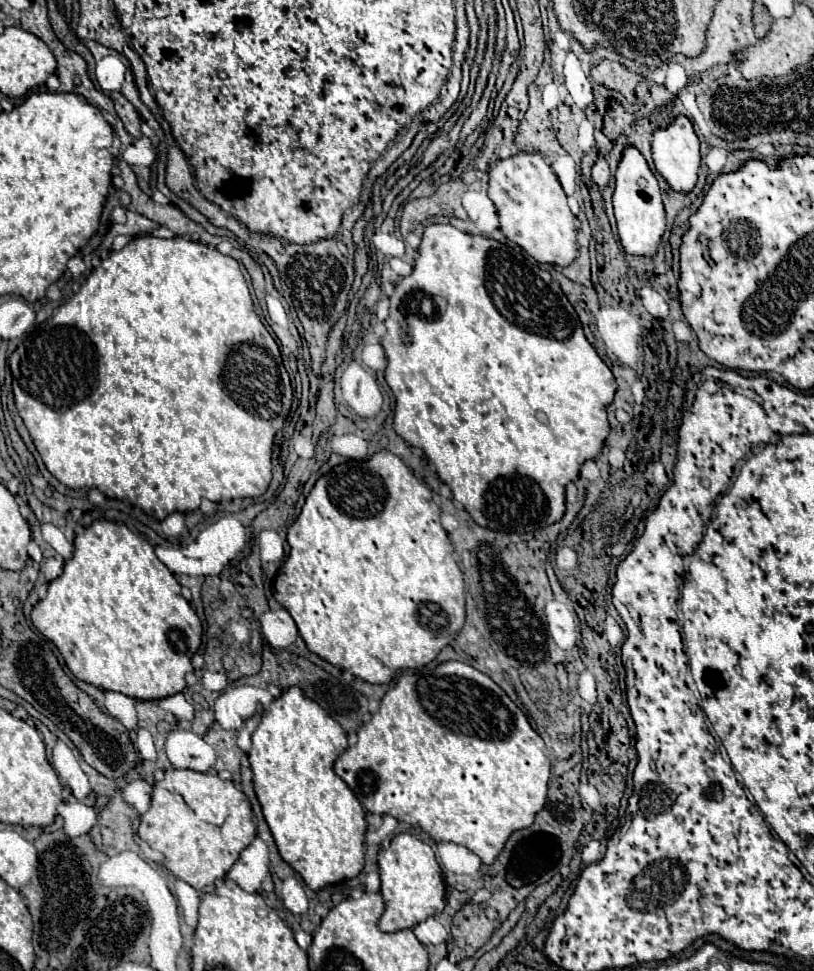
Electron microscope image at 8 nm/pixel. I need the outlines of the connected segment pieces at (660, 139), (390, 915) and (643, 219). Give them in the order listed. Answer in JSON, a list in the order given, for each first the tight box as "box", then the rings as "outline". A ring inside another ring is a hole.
[{"box":[652,115,700,193],"outline":[[[676,115],[668,127],[658,127],[652,141],[652,159],[656,171],[668,181],[674,191],[688,193],[698,181],[700,169],[700,143],[692,121],[686,115]]]},{"box":[378,833,446,933],"outline":[[[400,833],[392,839],[388,849],[382,849],[378,853],[378,867],[382,881],[380,893],[386,903],[386,909],[378,923],[382,931],[394,933],[400,929],[412,929],[424,919],[442,913],[446,905],[446,887],[442,879],[442,869],[430,845],[410,833]]]},{"box":[612,145,666,255],"outline":[[[628,145],[622,151],[622,159],[616,169],[616,189],[612,201],[618,223],[618,235],[624,251],[634,255],[654,255],[658,241],[666,229],[664,205],[662,205],[658,179],[654,171],[648,167],[644,155],[634,145]]]}]

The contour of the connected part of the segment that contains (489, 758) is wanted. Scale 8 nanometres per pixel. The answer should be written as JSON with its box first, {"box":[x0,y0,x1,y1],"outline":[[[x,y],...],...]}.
{"box":[334,661,550,865],"outline":[[[446,661],[442,665],[438,665],[432,671],[422,671],[422,673],[402,673],[394,685],[386,691],[386,695],[380,701],[380,709],[372,715],[372,719],[368,723],[364,723],[358,729],[358,741],[354,747],[348,747],[334,763],[334,771],[336,775],[352,789],[352,793],[356,795],[356,799],[362,803],[362,807],[368,813],[376,813],[376,815],[390,815],[398,821],[404,821],[412,827],[420,827],[422,831],[430,833],[430,837],[436,843],[456,843],[456,845],[464,845],[466,849],[470,849],[474,855],[478,855],[482,859],[482,863],[492,865],[494,859],[500,855],[500,851],[504,849],[506,841],[510,839],[510,835],[514,831],[526,829],[534,823],[534,817],[538,815],[538,811],[546,805],[546,787],[548,787],[548,777],[550,777],[550,757],[548,757],[548,749],[542,741],[542,737],[530,727],[526,715],[522,713],[522,709],[518,709],[512,699],[484,673],[480,673],[478,669],[460,663],[460,661]]]}

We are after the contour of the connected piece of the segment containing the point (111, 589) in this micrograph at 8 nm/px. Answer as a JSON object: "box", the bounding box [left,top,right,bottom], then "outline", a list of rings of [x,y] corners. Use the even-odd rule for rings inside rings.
{"box":[30,519,202,699],"outline":[[[100,519],[74,539],[74,555],[64,573],[48,585],[46,599],[34,605],[30,615],[34,627],[62,653],[66,667],[82,681],[118,691],[132,699],[164,699],[184,691],[186,673],[194,671],[192,657],[202,643],[202,623],[190,603],[182,597],[174,573],[156,557],[154,547],[128,527]]]}

